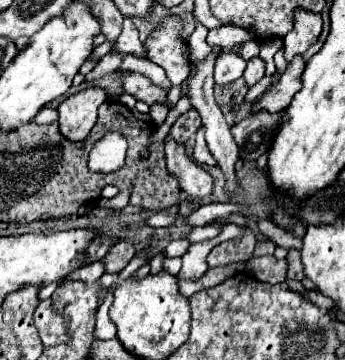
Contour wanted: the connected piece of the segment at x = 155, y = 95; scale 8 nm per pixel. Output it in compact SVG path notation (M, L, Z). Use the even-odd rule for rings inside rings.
M118 71L118 75L122 77L124 91L134 95L136 99L142 99L148 105L166 103L166 93L162 89L156 89L156 85L152 85L152 81L148 81L148 77L144 77L140 73L132 73L132 71Z

